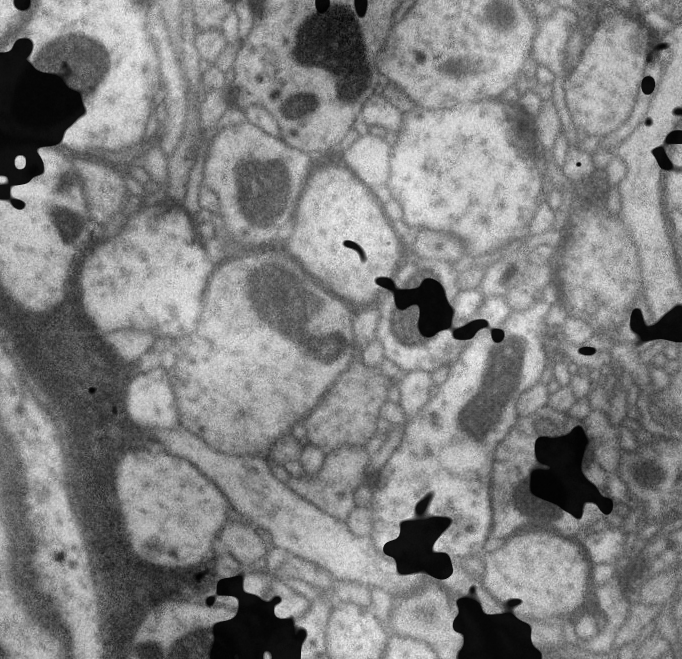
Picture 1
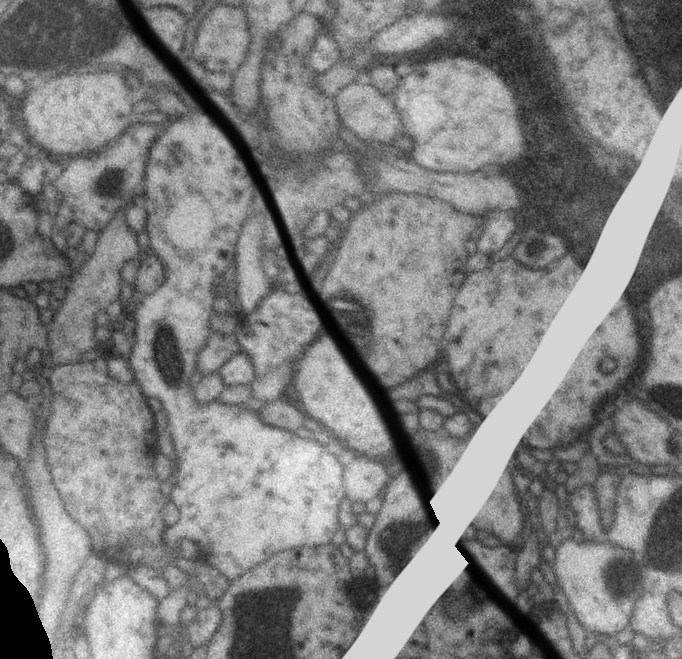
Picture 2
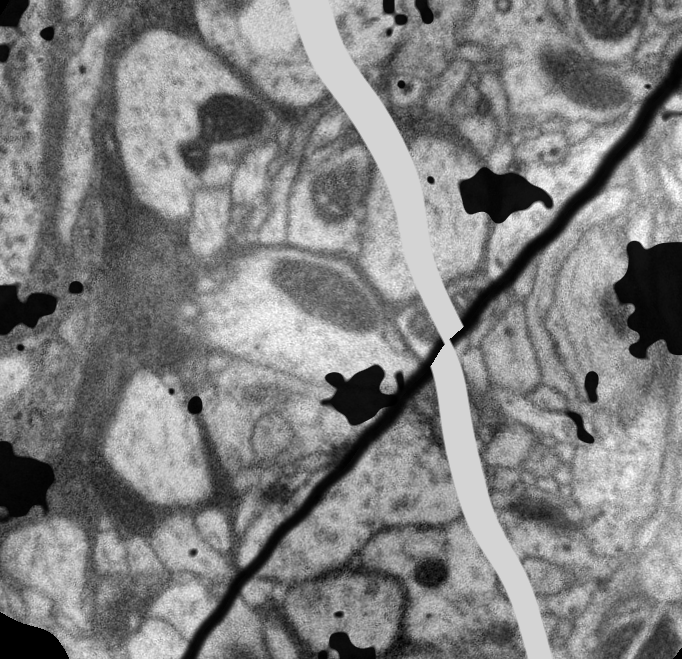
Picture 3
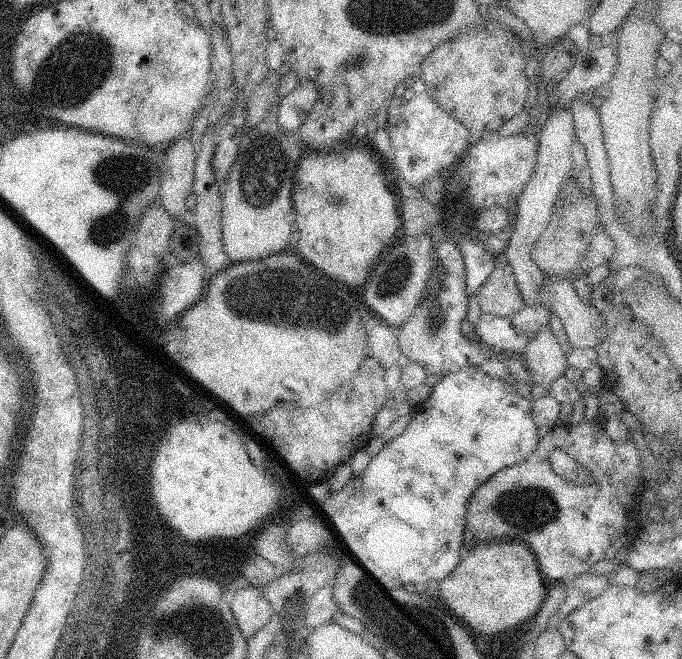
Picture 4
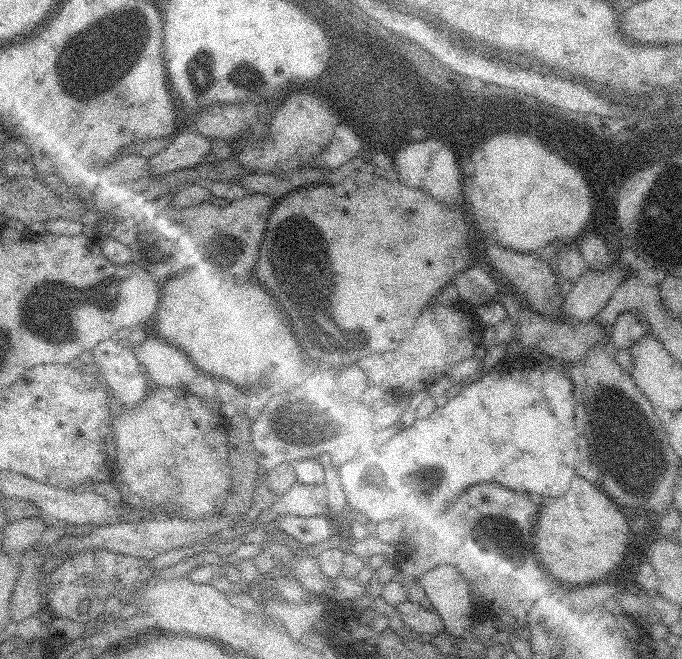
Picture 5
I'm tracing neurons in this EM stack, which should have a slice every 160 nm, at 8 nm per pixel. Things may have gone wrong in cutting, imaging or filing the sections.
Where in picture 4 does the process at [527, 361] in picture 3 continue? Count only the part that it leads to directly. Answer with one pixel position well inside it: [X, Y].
[498, 295]

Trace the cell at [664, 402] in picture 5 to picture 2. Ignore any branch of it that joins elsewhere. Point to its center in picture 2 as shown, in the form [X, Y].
[222, 41]

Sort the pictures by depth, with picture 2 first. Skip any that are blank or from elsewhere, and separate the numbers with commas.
2, 1, 5, 4, 3

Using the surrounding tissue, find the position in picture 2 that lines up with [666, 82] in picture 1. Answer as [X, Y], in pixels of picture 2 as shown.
[70, 635]

